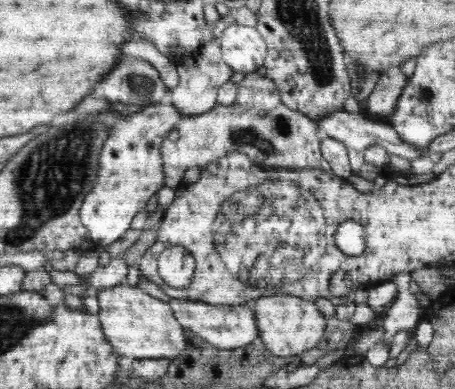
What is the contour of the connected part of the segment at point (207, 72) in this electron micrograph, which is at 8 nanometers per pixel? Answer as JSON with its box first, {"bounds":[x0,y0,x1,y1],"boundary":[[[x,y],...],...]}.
{"bounds":[167,56,233,115],"boundary":[[[201,56],[177,63],[179,84],[172,88],[167,101],[175,105],[185,115],[200,115],[218,104],[218,88],[230,82],[233,69],[220,60],[218,63],[206,62]]]}

